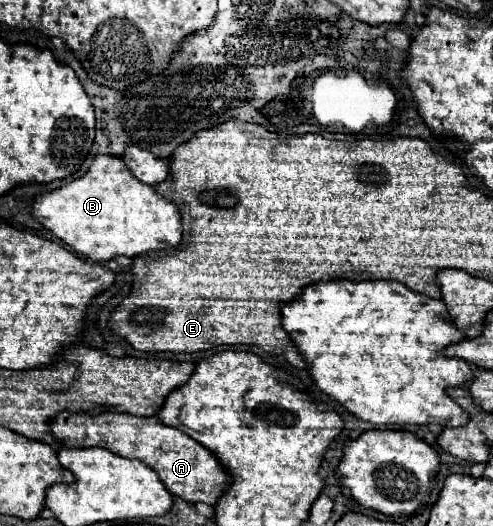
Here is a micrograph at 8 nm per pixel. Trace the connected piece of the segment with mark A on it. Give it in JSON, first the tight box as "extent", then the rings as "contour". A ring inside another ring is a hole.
{"extent":[49,412,231,506],"contour":[[[59,412],[53,420],[49,420],[49,430],[53,438],[67,448],[101,446],[123,458],[137,458],[149,464],[157,472],[165,488],[173,496],[183,498],[185,502],[205,502],[213,506],[221,496],[225,484],[231,482],[225,468],[221,468],[219,460],[215,460],[215,456],[207,448],[203,448],[187,434],[181,434],[171,426],[161,424],[155,416],[137,418],[121,412],[103,412],[91,416],[91,426],[89,426],[89,414]]]}

